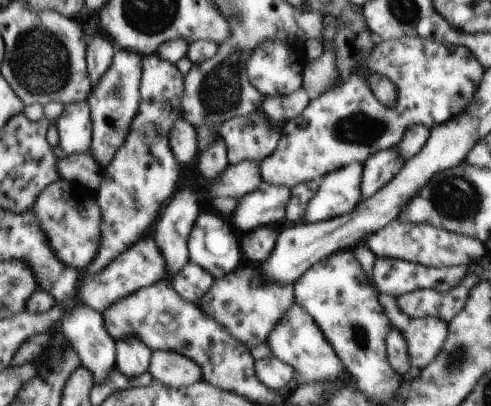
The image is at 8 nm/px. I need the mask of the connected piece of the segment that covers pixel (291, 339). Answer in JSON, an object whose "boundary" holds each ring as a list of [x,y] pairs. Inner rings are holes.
{"boundary":[[[293,303],[293,305],[294,307],[285,313],[276,327],[272,328],[265,341],[271,349],[272,355],[294,367],[294,373],[296,373],[294,379],[298,382],[298,386],[311,382],[312,379],[320,379],[320,381],[352,379],[349,373],[346,373],[343,363],[322,333],[319,325],[310,315],[306,315],[306,311],[302,307],[298,307],[298,303]]]}

